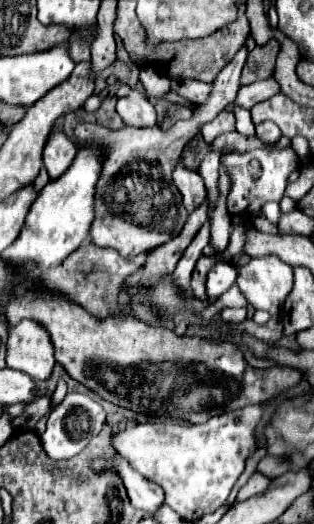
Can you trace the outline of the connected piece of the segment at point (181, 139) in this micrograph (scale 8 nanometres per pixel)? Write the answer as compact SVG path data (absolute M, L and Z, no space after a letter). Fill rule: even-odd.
M239 50L235 58L219 72L215 78L215 92L199 108L193 109L193 118L179 122L171 130L139 130L125 126L121 130L111 130L101 124L81 122L73 130L75 138L87 146L97 146L105 150L105 160L95 186L95 220L91 224L91 240L97 246L115 248L123 258L131 258L143 250L153 250L181 232L187 210L181 202L181 194L173 184L173 170L179 162L185 144L199 132L201 124L213 120L229 102L235 100L239 90L241 68L247 60L247 50ZM133 166L151 166L145 172L131 174Z

